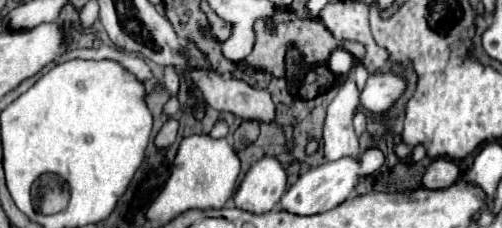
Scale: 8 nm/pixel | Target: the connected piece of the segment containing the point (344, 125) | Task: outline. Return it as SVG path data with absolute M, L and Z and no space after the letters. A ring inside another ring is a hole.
M351 78L343 80L339 94L327 108L321 150L325 160L359 156L359 138L353 130L353 114L359 104L359 90Z

